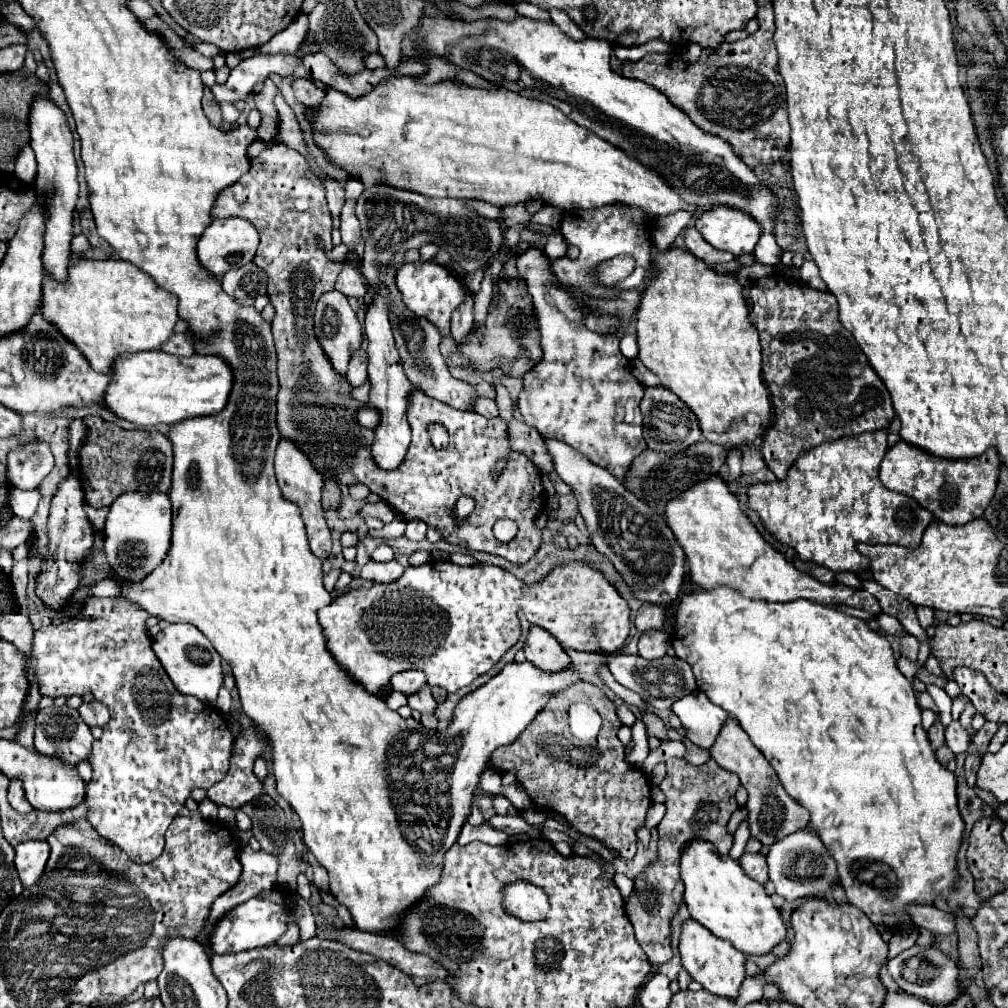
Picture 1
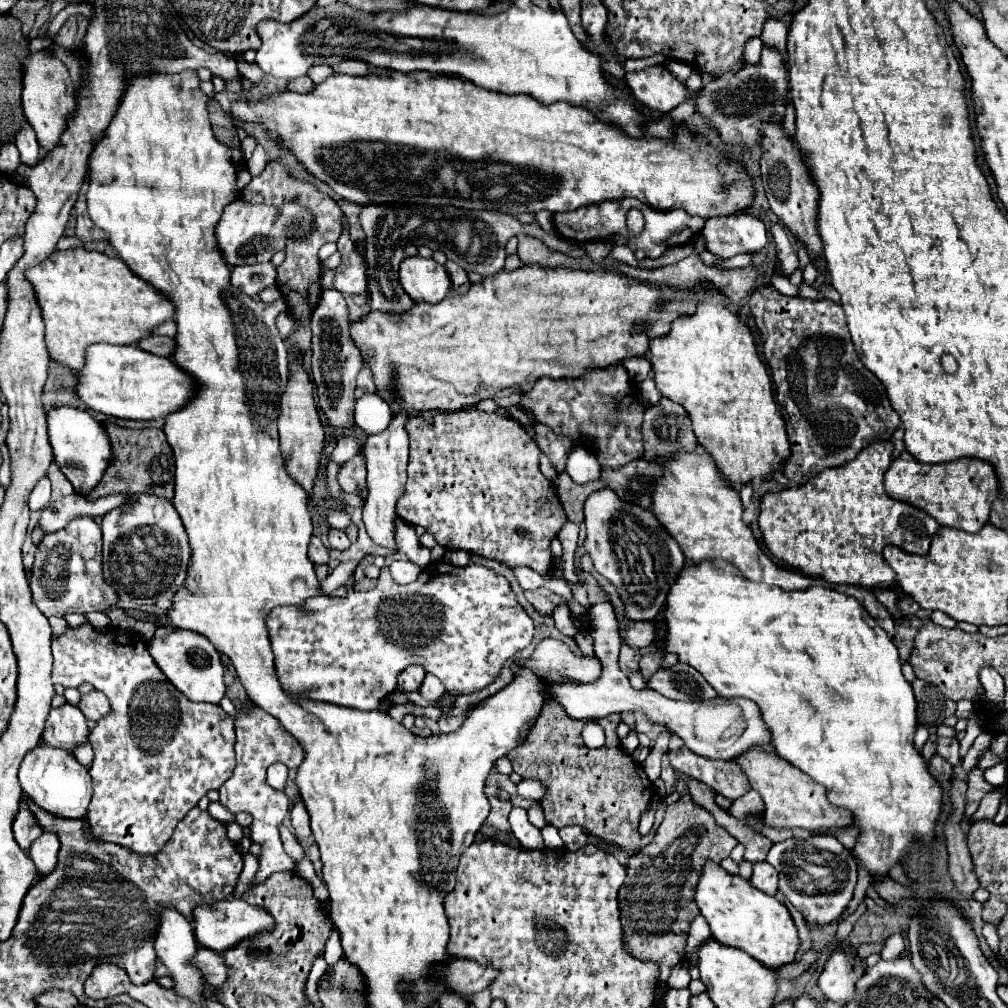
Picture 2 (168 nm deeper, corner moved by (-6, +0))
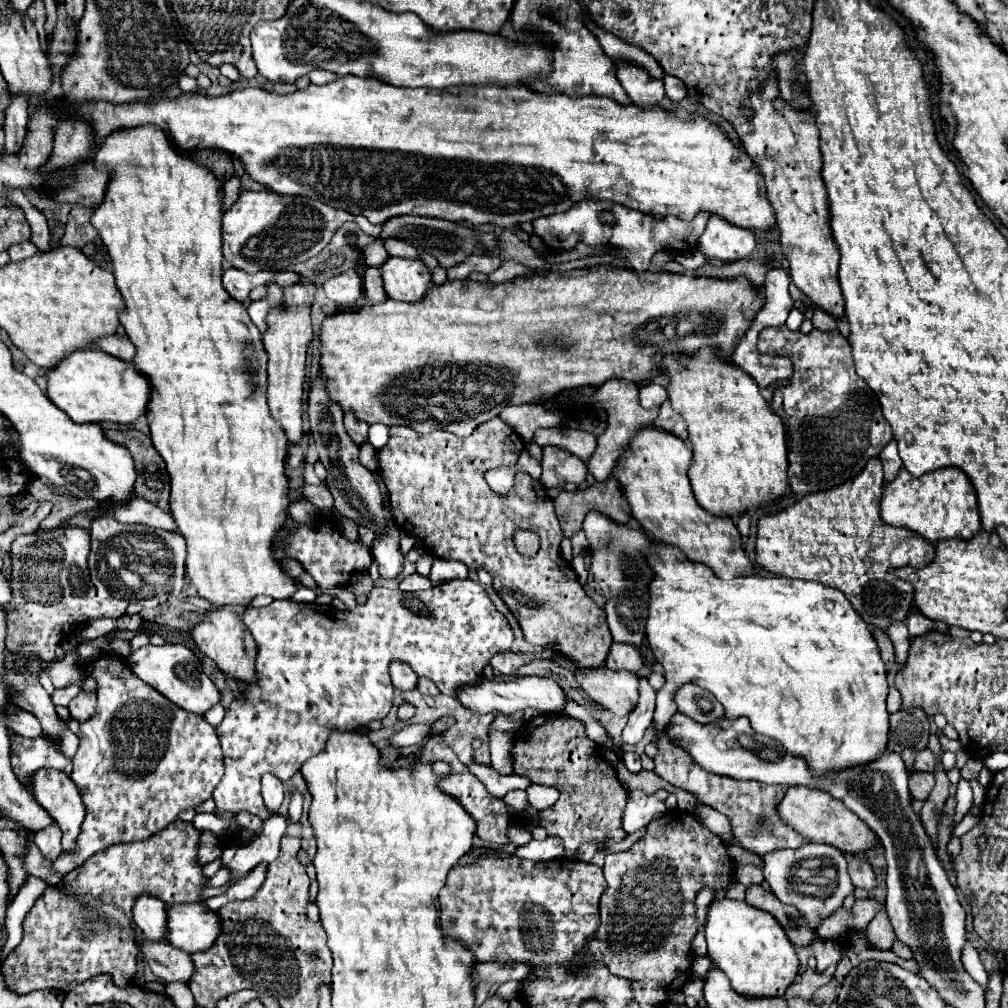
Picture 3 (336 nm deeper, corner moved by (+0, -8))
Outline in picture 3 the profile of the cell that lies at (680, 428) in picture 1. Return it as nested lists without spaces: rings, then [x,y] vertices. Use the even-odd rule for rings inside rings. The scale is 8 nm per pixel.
[[[665,402],[665,404],[659,408],[659,416],[657,416],[657,420],[653,422],[653,426],[667,430],[669,434],[673,434],[673,436],[677,436],[677,438],[681,438],[681,440],[687,440],[687,426],[685,426],[685,422],[681,420],[681,416],[677,416],[677,414],[673,412],[673,408],[671,408],[669,402]]]

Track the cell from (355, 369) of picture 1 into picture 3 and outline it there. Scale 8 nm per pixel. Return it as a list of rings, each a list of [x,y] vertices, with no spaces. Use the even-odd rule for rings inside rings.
[[[345,412],[345,428],[347,428],[347,434],[351,434],[351,438],[357,444],[363,444],[367,440],[369,426],[365,422],[359,422],[357,416],[353,416],[353,412]]]

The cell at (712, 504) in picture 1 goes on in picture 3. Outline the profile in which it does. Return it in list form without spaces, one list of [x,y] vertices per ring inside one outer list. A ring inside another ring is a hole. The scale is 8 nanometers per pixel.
[[[647,424],[619,458],[613,476],[619,480],[633,516],[653,540],[679,548],[693,562],[707,564],[721,580],[753,576],[753,564],[741,546],[741,534],[733,520],[729,516],[713,516],[697,504],[687,478],[693,460],[691,454],[691,448],[683,440]]]

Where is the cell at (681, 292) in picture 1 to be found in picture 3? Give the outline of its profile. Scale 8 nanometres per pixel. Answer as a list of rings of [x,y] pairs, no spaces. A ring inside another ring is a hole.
[[[713,346],[693,354],[665,356],[661,374],[669,376],[667,396],[689,430],[693,464],[689,480],[697,502],[713,514],[739,516],[747,508],[775,502],[787,488],[787,444],[781,418],[771,410],[751,376],[733,368]]]

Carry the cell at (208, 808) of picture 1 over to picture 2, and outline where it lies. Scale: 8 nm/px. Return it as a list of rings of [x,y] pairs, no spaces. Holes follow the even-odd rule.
[[[211,802],[207,812],[209,812],[215,820],[219,820],[221,824],[231,824],[231,822],[235,822],[235,816],[233,816],[227,808],[223,808],[219,802]]]

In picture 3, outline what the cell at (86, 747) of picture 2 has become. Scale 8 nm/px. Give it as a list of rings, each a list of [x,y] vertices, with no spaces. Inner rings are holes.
[[[65,730],[61,736],[61,742],[59,742],[59,748],[71,760],[73,754],[77,754],[77,736],[71,730]]]

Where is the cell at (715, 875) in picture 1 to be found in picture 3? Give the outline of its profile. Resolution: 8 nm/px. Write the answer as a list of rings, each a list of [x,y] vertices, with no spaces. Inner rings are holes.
[[[713,900],[707,906],[705,938],[711,960],[729,976],[731,986],[745,996],[783,996],[795,980],[799,960],[793,944],[777,920],[761,908],[753,908],[745,900]]]

